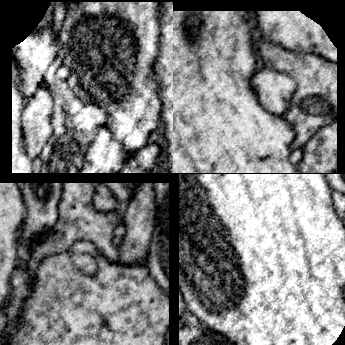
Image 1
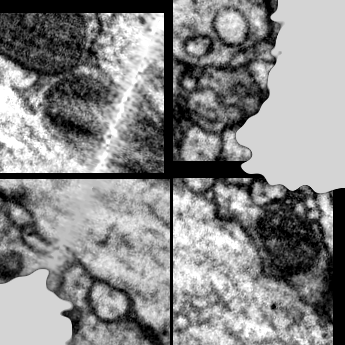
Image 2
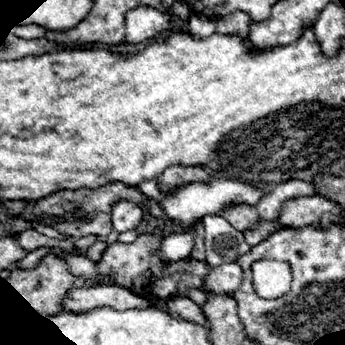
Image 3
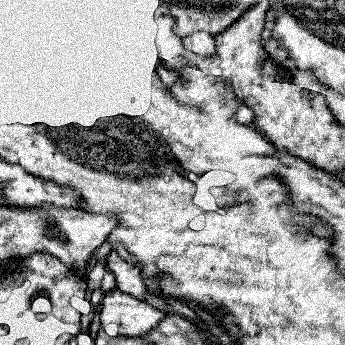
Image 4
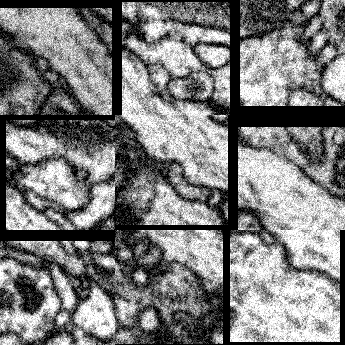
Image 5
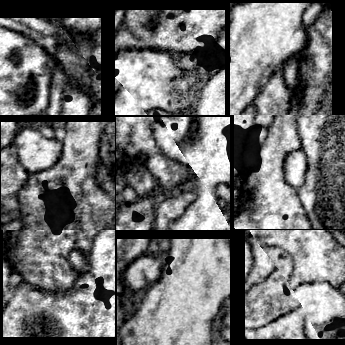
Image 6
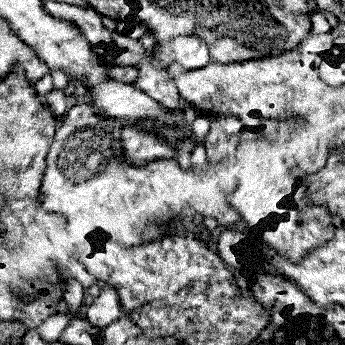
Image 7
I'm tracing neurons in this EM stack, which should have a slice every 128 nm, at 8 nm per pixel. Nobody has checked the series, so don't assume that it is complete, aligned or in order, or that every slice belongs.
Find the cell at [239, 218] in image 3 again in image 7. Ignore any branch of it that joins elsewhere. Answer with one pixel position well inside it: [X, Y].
[118, 73]

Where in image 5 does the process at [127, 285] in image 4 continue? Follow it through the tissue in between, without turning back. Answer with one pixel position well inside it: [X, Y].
[107, 263]

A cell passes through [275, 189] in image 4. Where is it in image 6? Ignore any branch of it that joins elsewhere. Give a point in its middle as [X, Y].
[143, 270]

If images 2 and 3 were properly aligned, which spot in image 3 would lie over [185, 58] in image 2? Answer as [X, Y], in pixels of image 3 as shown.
[271, 228]

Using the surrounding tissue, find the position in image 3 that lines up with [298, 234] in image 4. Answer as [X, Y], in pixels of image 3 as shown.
[68, 176]

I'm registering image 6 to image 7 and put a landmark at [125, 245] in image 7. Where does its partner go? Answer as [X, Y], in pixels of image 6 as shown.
[96, 157]

